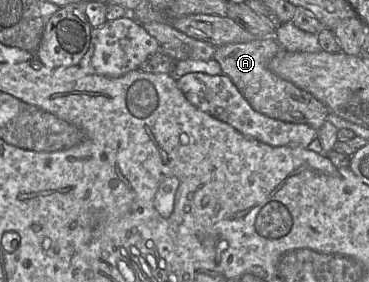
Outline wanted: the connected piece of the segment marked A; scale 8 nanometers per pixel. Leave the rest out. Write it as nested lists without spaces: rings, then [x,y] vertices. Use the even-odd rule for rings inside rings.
[[[275,37],[258,38],[246,43],[218,46],[213,59],[220,64],[223,74],[231,79],[253,109],[273,119],[303,123],[318,130],[326,121],[329,109],[312,94],[276,76],[267,67],[268,62],[281,50]]]

